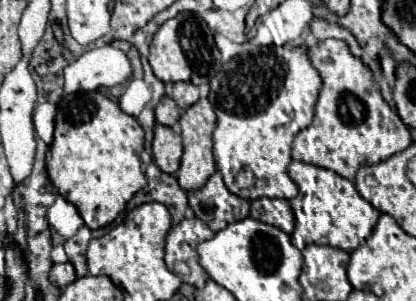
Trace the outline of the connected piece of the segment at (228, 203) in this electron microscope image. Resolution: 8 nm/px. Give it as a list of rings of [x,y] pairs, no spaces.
[[[215,171],[201,189],[189,191],[187,197],[193,213],[215,233],[225,229],[229,223],[249,217],[249,201],[229,193],[219,171]]]

